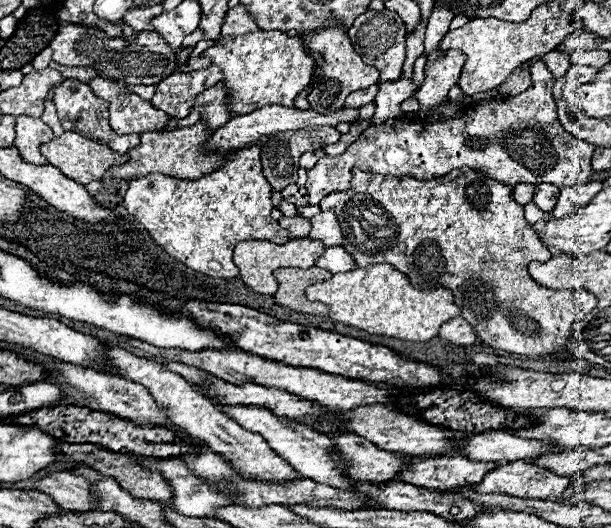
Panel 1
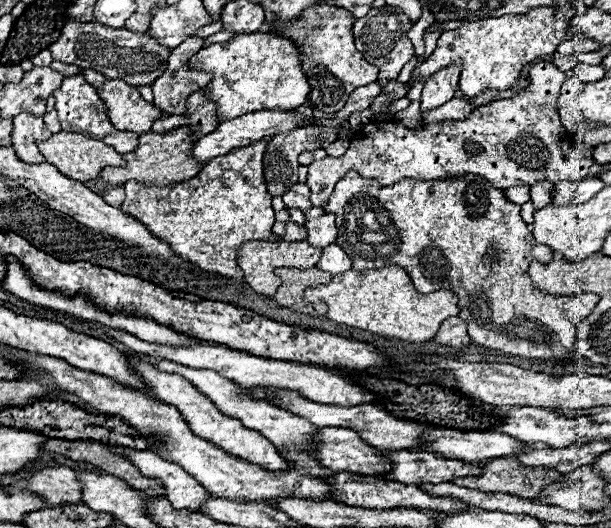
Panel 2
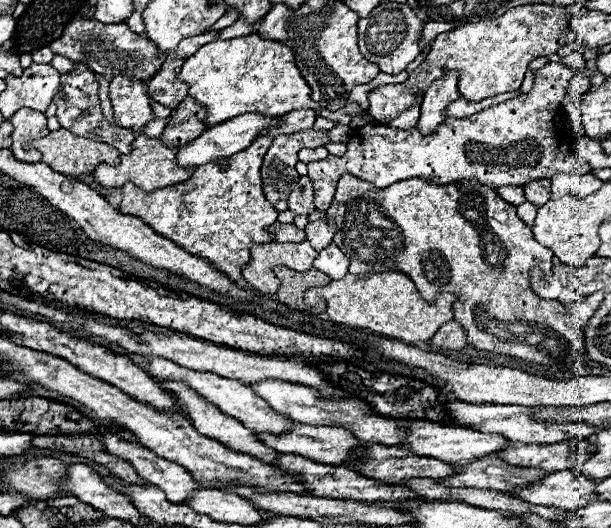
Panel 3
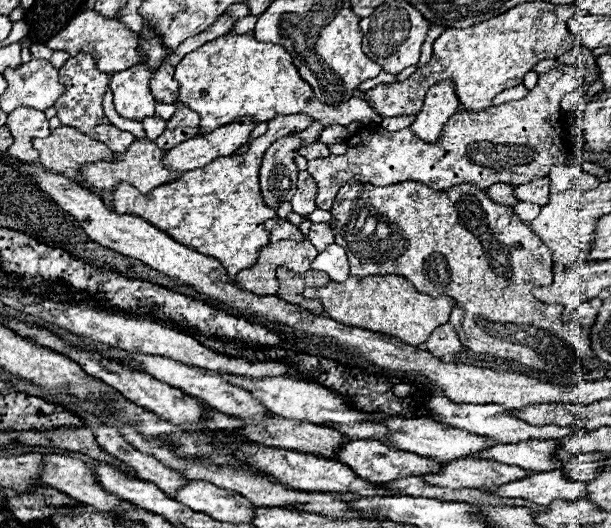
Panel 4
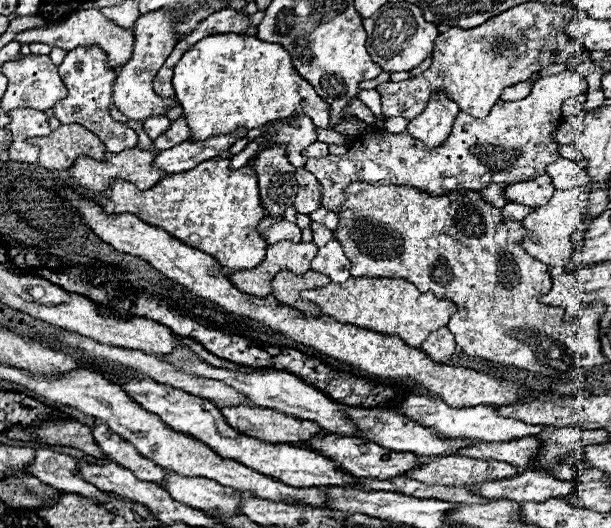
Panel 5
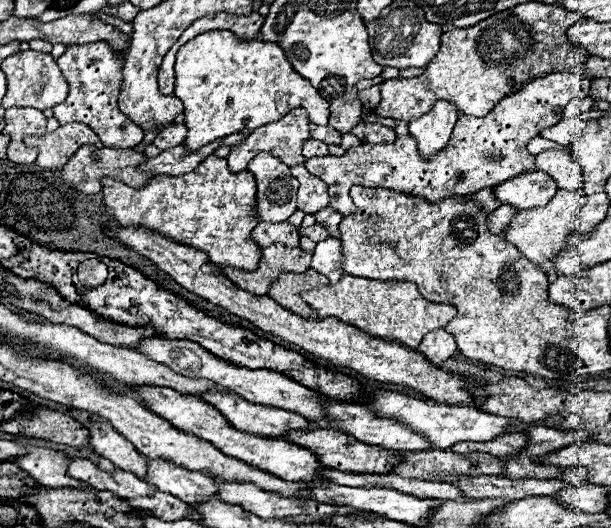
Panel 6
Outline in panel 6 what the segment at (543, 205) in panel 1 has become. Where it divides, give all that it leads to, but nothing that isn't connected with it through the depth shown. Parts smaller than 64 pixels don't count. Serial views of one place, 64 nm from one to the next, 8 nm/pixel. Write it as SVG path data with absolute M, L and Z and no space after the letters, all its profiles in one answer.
M542 170L522 174L518 178L510 178L494 186L496 198L502 204L512 204L518 210L528 210L528 208L538 208L542 204L548 204L556 194L556 190L558 186L554 184L552 176Z

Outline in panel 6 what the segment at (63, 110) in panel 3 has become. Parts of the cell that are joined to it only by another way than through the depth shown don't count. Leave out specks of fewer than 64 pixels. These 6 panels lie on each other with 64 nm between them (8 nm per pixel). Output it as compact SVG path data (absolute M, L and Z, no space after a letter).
M94 42L82 46L68 46L66 52L58 58L58 66L70 86L68 98L62 104L54 106L54 118L60 124L86 124L100 136L100 140L108 148L134 148L142 142L144 130L132 124L132 120L126 118L118 108L124 56L118 56L106 42Z

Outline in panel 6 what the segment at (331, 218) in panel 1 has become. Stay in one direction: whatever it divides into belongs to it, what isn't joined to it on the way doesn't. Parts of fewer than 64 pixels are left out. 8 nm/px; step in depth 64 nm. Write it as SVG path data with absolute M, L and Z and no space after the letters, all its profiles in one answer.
M314 224L314 226L310 226L310 228L300 228L300 236L310 236L316 244L318 244L320 240L330 238L330 234L326 232L326 228L322 228L320 224Z

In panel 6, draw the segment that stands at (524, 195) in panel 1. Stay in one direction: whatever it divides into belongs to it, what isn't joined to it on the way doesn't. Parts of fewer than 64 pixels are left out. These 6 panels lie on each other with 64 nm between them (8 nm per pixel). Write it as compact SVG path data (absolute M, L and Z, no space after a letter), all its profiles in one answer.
M484 188L484 190L476 192L476 194L472 194L472 198L474 198L484 210L488 210L488 212L492 212L492 210L496 210L496 208L502 206L500 200L494 196L494 190L492 190L492 188Z

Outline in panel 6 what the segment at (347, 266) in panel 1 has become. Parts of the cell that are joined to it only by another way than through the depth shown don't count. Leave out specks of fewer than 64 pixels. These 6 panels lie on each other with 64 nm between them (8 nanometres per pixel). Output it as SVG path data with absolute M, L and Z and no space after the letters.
M328 238L324 242L318 242L312 256L312 270L324 274L330 278L330 284L336 284L344 276L344 258L342 258L342 246L338 238Z

